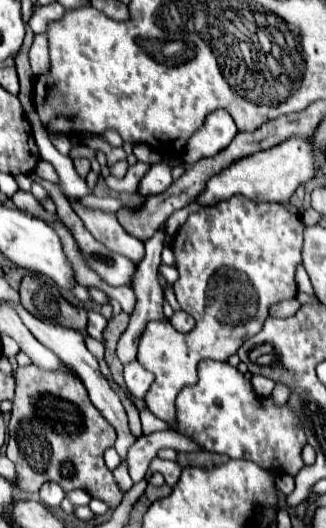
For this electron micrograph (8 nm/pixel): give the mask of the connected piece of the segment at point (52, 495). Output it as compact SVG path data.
M45 483L45 485L41 487L41 491L39 491L39 497L41 497L41 501L43 501L47 507L57 509L57 507L61 505L65 493L63 493L63 489L61 489L57 483Z

